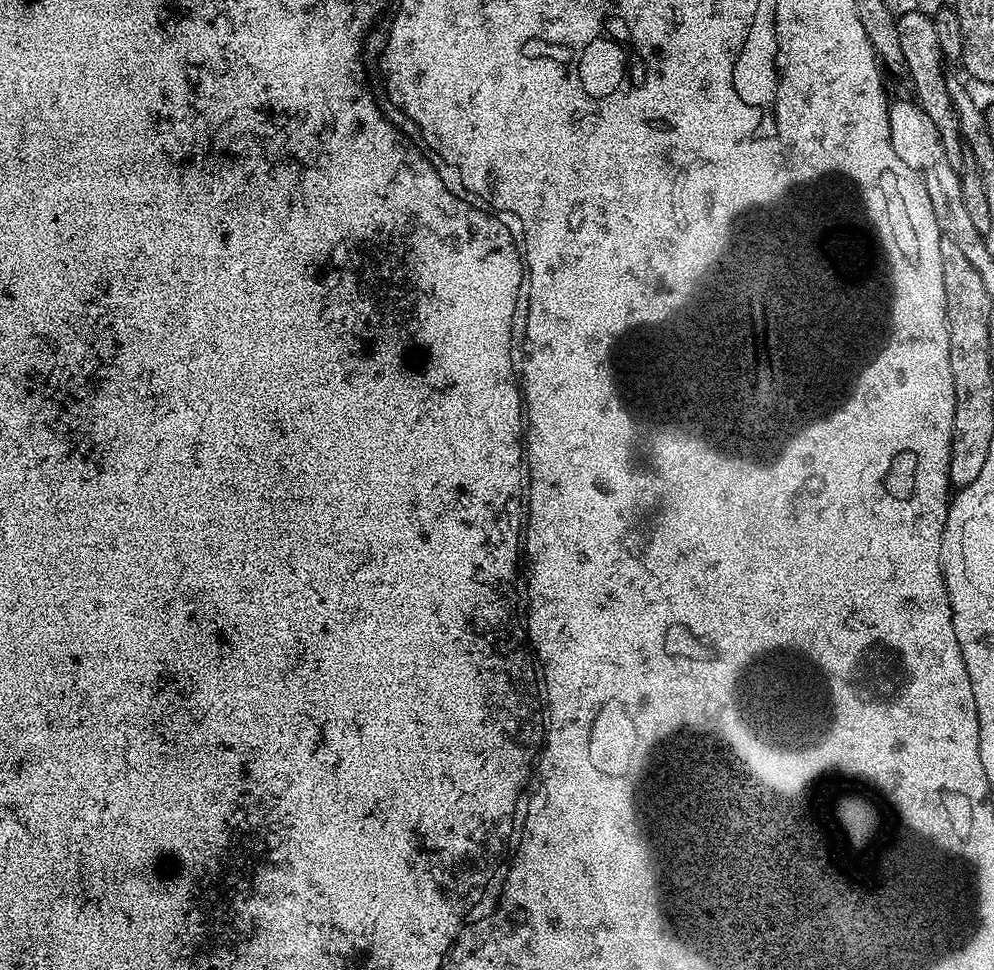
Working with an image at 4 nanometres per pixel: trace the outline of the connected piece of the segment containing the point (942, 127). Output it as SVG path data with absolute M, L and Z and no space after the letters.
M924 10L902 14L894 24L894 40L898 45L898 56L904 59L908 67L908 76L912 79L914 99L926 114L930 114L934 126L938 126L938 134L942 146L946 150L946 158L950 158L950 166L957 170L964 168L966 164L966 145L960 138L958 126L958 114L950 102L950 94L946 90L946 61L942 51L942 41L937 37L933 17Z

